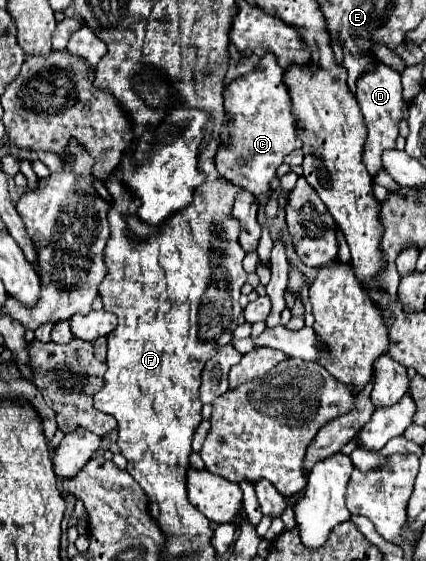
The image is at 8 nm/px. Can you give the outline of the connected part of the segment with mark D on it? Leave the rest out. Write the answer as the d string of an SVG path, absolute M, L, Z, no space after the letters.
M374 60L372 70L368 74L362 74L356 82L356 100L360 102L364 122L368 128L368 138L364 144L364 164L368 172L374 176L382 168L380 154L386 148L394 148L394 142L398 138L398 122L402 120L402 84L400 84L400 72L386 66L384 62Z

